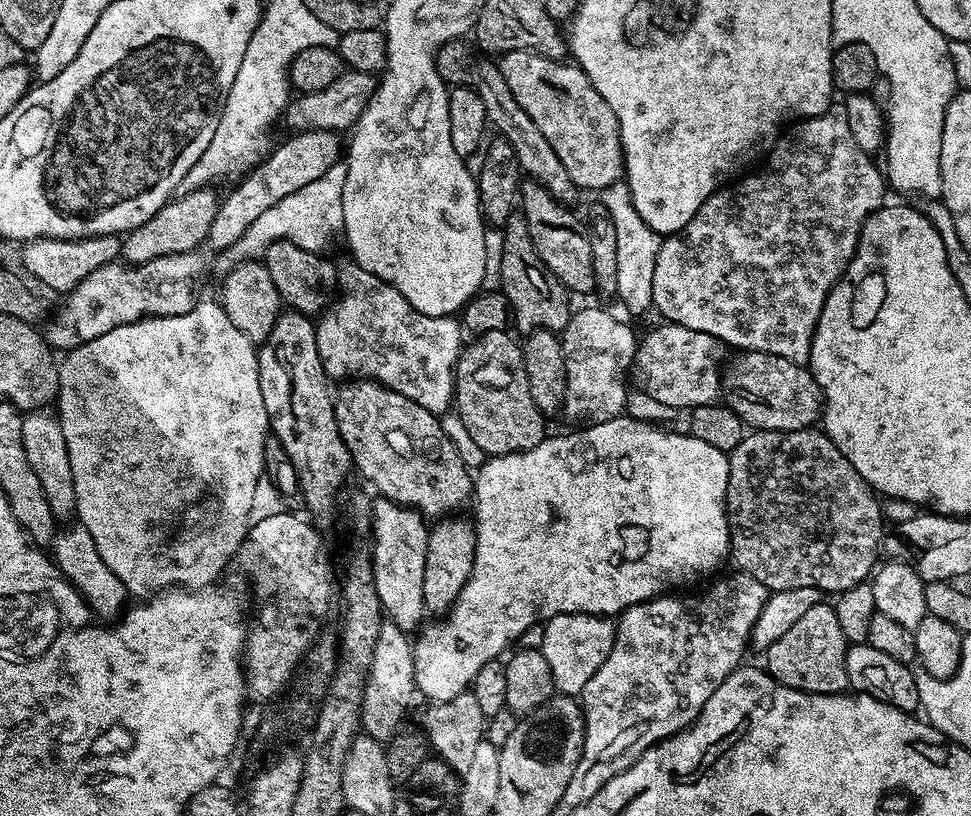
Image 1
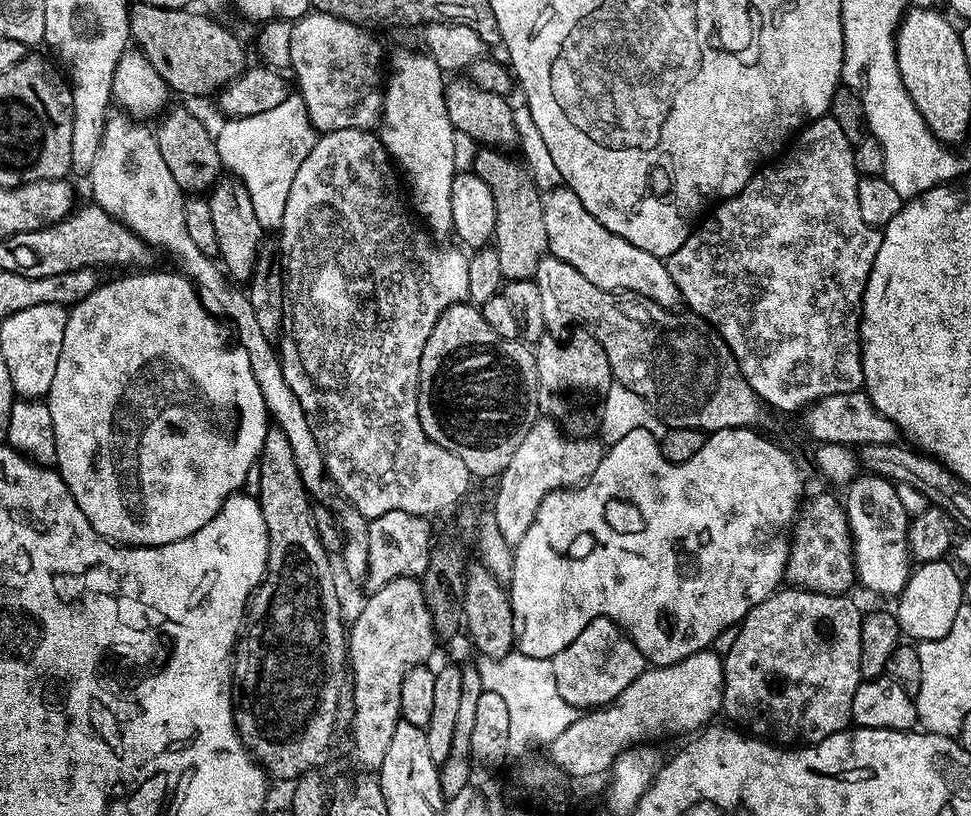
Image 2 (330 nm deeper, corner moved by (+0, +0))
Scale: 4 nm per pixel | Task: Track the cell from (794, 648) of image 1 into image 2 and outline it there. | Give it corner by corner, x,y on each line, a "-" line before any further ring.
784,586
766,597
754,610
750,610
744,615
738,627
735,629
736,637
732,640
732,645
728,648
728,653
724,652
722,659
724,664
724,703
723,715
728,715
733,725
747,730
751,735
767,740
777,746
814,746
830,734
838,734
852,724
852,703
854,702
854,690
858,690
862,679
860,674
860,655
862,646
860,645
860,622
862,611
851,600
851,595
831,596
821,592
808,592
804,588
795,586

